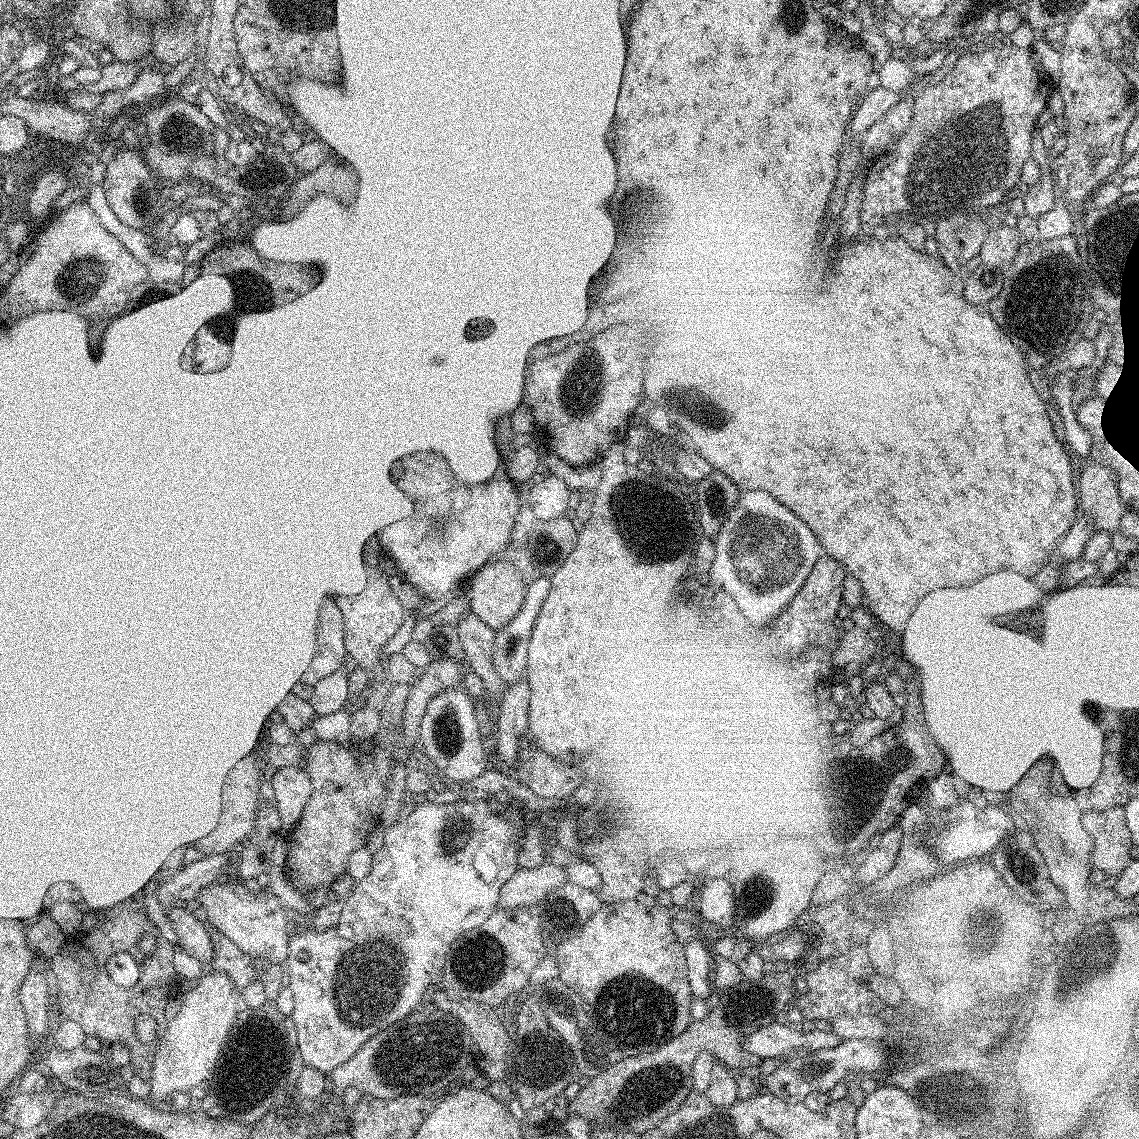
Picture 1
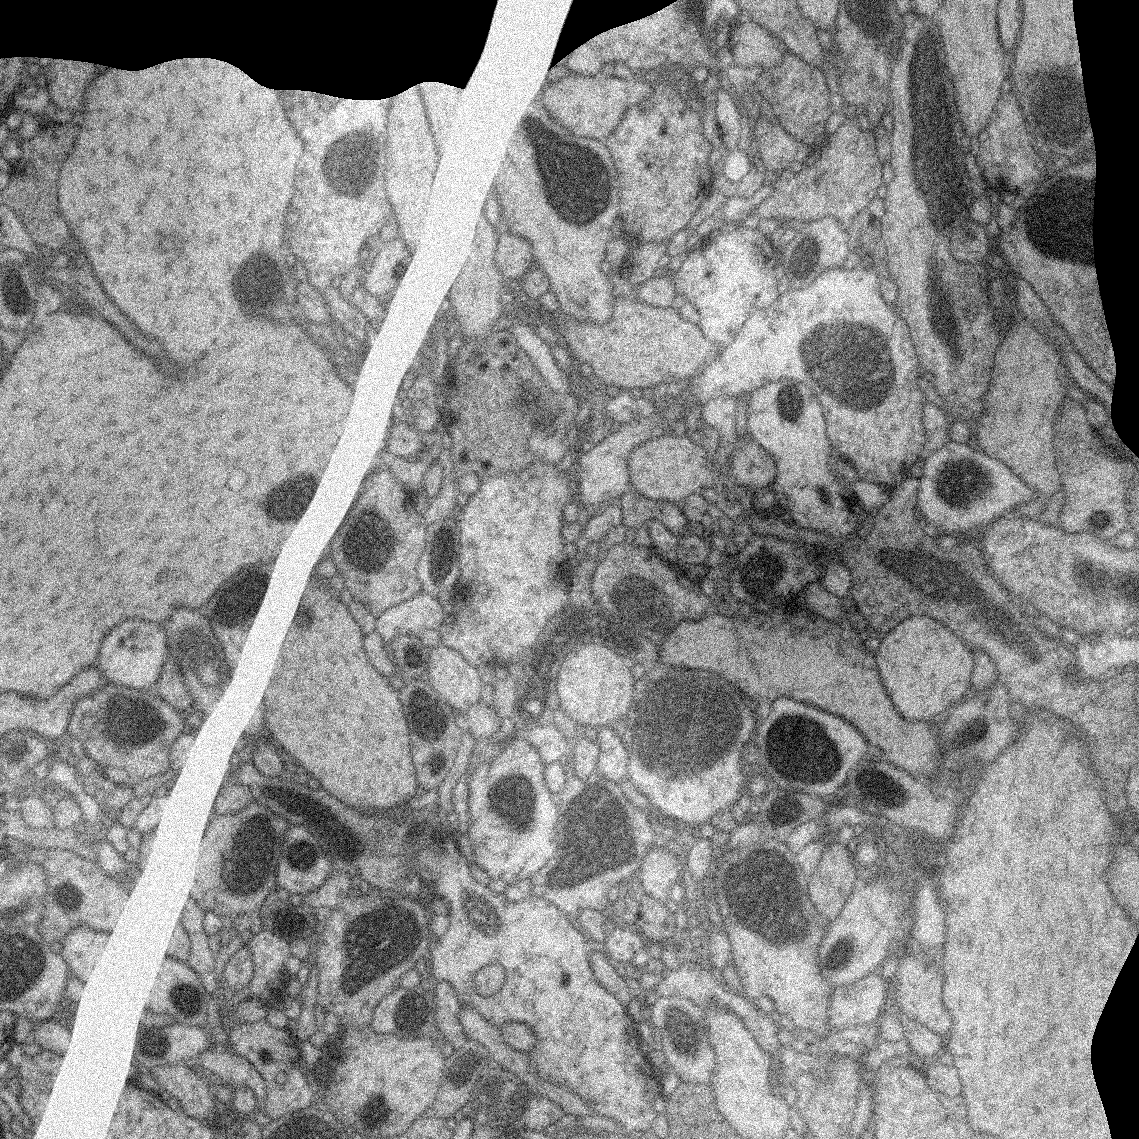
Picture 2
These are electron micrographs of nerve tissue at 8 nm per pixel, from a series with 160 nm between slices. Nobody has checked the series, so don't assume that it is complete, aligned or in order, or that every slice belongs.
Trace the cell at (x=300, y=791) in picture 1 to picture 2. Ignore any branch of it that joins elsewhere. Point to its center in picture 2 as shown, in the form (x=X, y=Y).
(x=660, y=868)

